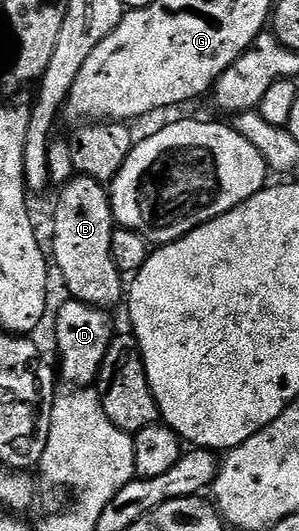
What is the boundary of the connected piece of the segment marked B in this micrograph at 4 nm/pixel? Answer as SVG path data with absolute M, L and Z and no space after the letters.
M76 174L63 187L58 188L59 200L55 203L55 236L49 243L49 251L53 256L53 267L59 270L63 283L72 300L77 303L87 303L96 309L112 309L124 302L125 276L117 269L113 261L113 233L117 226L115 214L111 208L111 196L108 188L81 174Z

